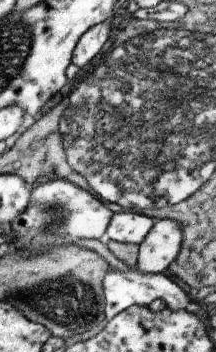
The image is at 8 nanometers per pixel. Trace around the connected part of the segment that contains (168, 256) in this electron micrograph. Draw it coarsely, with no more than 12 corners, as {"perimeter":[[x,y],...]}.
{"perimeter":[[159,219],[139,244],[136,270],[167,273],[181,226]]}

